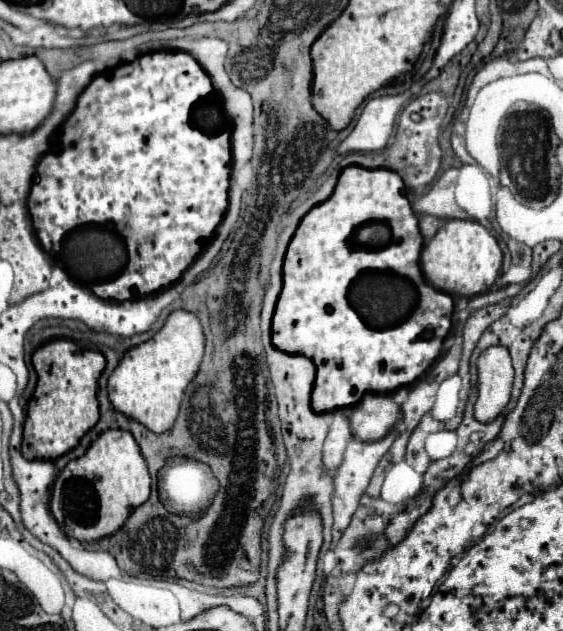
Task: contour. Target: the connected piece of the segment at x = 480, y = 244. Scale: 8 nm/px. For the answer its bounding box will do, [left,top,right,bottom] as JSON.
[420,220,502,298]

